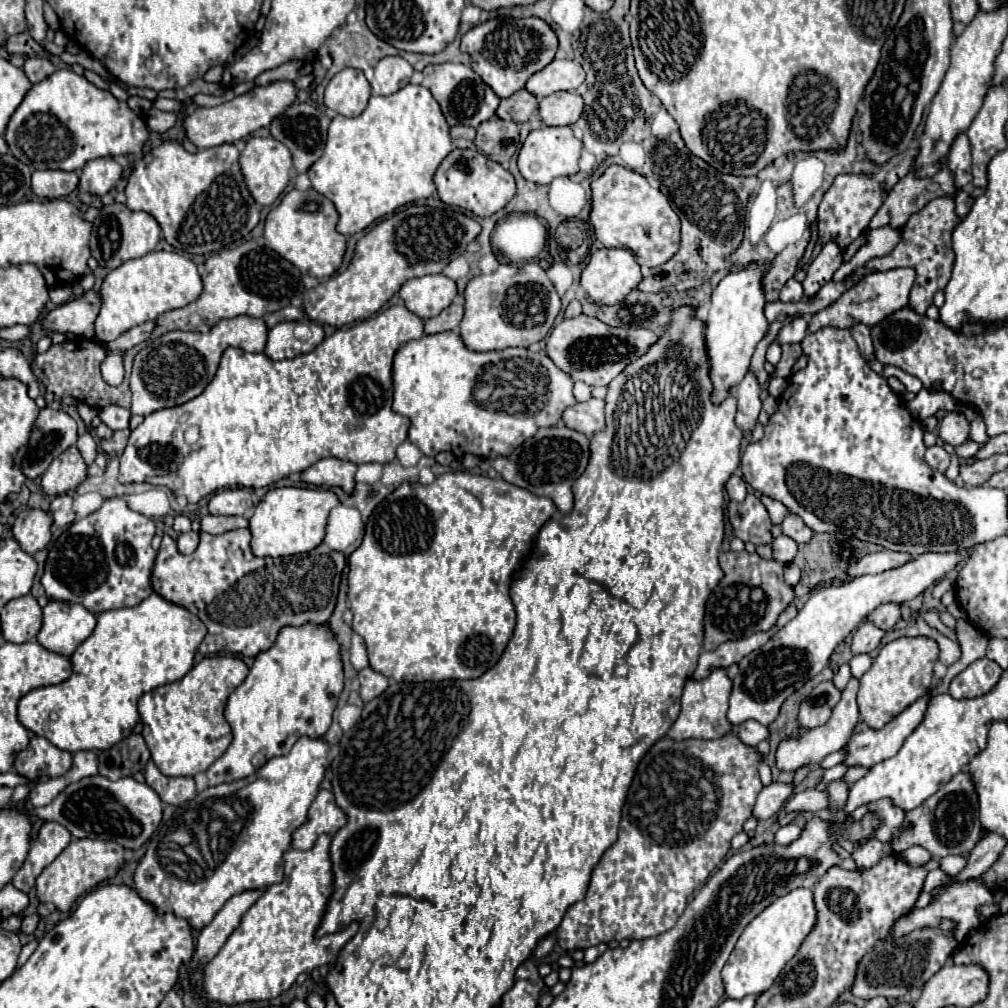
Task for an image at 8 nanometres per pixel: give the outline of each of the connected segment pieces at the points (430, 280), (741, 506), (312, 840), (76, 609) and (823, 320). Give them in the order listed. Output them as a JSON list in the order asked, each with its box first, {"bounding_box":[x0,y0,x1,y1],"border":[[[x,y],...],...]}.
[{"bounding_box":[398,274,456,320],"border":[[[434,274],[434,276],[420,276],[408,280],[398,296],[404,300],[404,306],[420,316],[422,320],[428,320],[440,310],[448,308],[452,298],[456,296],[456,282],[446,278],[444,274]]]},{"bounding_box":[728,494,772,546],"border":[[[748,494],[744,502],[730,502],[728,518],[734,528],[734,536],[738,536],[742,542],[752,542],[754,546],[772,544],[770,516],[754,494]]]},{"bounding_box":[292,790,348,850],"border":[[[320,790],[308,812],[308,822],[300,826],[292,836],[292,848],[308,850],[316,844],[320,834],[334,834],[348,822],[348,816],[336,806],[330,790]]]},{"bounding_box":[36,600,96,656],"border":[[[50,600],[42,608],[42,614],[42,628],[36,642],[62,656],[70,656],[96,626],[96,616],[80,604]]]},{"bounding_box":[808,268,914,332],"border":[[[896,268],[896,270],[888,270],[888,272],[868,274],[856,286],[846,290],[834,304],[830,304],[822,312],[814,314],[810,318],[808,330],[816,332],[826,326],[852,328],[856,322],[864,322],[866,326],[876,326],[876,322],[882,322],[888,314],[892,314],[908,304],[908,294],[910,294],[912,284],[914,284],[914,270],[912,268]]]}]

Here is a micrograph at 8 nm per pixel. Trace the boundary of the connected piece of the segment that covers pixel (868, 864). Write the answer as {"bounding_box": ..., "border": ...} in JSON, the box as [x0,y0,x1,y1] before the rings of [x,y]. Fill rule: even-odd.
{"bounding_box":[852,840,894,870],"border":[[[870,840],[868,844],[854,848],[852,858],[854,858],[856,866],[858,866],[860,870],[864,870],[864,868],[872,868],[880,858],[884,858],[884,856],[888,856],[888,854],[892,854],[892,852],[894,852],[894,850],[892,850],[890,844],[882,844],[882,842],[878,842],[878,840]]]}

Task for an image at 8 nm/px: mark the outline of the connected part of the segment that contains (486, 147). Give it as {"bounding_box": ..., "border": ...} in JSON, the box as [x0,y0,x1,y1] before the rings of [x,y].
{"bounding_box":[476,116,520,164],"border":[[[492,116],[488,122],[482,122],[476,130],[476,150],[480,150],[480,154],[484,154],[486,158],[492,158],[494,162],[506,164],[518,148],[520,126],[516,122],[506,122],[498,116]]]}

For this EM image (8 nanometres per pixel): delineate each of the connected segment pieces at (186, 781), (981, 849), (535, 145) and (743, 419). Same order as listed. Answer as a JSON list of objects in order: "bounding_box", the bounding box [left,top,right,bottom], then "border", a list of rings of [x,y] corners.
[{"bounding_box":[144,760,196,806],"border":[[[152,760],[144,768],[144,778],[146,778],[146,784],[152,786],[152,790],[156,790],[160,800],[164,800],[168,804],[176,806],[176,804],[182,804],[182,802],[192,800],[196,796],[194,778],[188,778],[188,776],[180,776],[180,778],[164,776],[156,768],[156,764]]]},{"bounding_box":[950,832,1006,882],"border":[[[988,832],[976,844],[976,848],[970,852],[966,868],[960,874],[952,876],[950,882],[968,882],[968,878],[978,878],[984,870],[988,870],[998,860],[998,856],[1000,856],[1000,852],[1002,852],[1004,846],[1006,846],[1004,838],[1000,838],[998,834]]]},{"bounding_box":[518,126,582,184],"border":[[[542,126],[538,130],[532,130],[528,134],[528,138],[524,140],[524,144],[518,152],[518,170],[526,182],[550,184],[558,176],[572,176],[578,172],[580,152],[582,152],[582,142],[574,136],[570,126],[568,128],[564,128],[564,126],[560,126],[560,128]]]},{"bounding_box":[734,370,762,430],"border":[[[750,370],[744,380],[736,386],[734,394],[738,398],[738,414],[736,414],[736,424],[742,430],[752,430],[758,422],[758,414],[762,410],[762,402],[760,402],[760,382],[756,378],[756,374]]]}]

